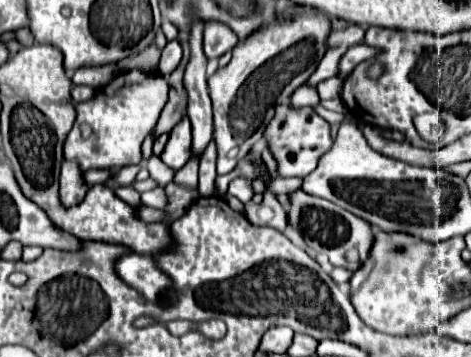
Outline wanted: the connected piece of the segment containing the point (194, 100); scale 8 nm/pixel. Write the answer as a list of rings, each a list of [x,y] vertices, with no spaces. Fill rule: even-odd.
[[[194,23],[188,35],[190,61],[184,71],[188,93],[188,117],[192,121],[192,151],[202,153],[212,139],[212,103],[206,85],[206,55],[202,49],[202,23]]]

